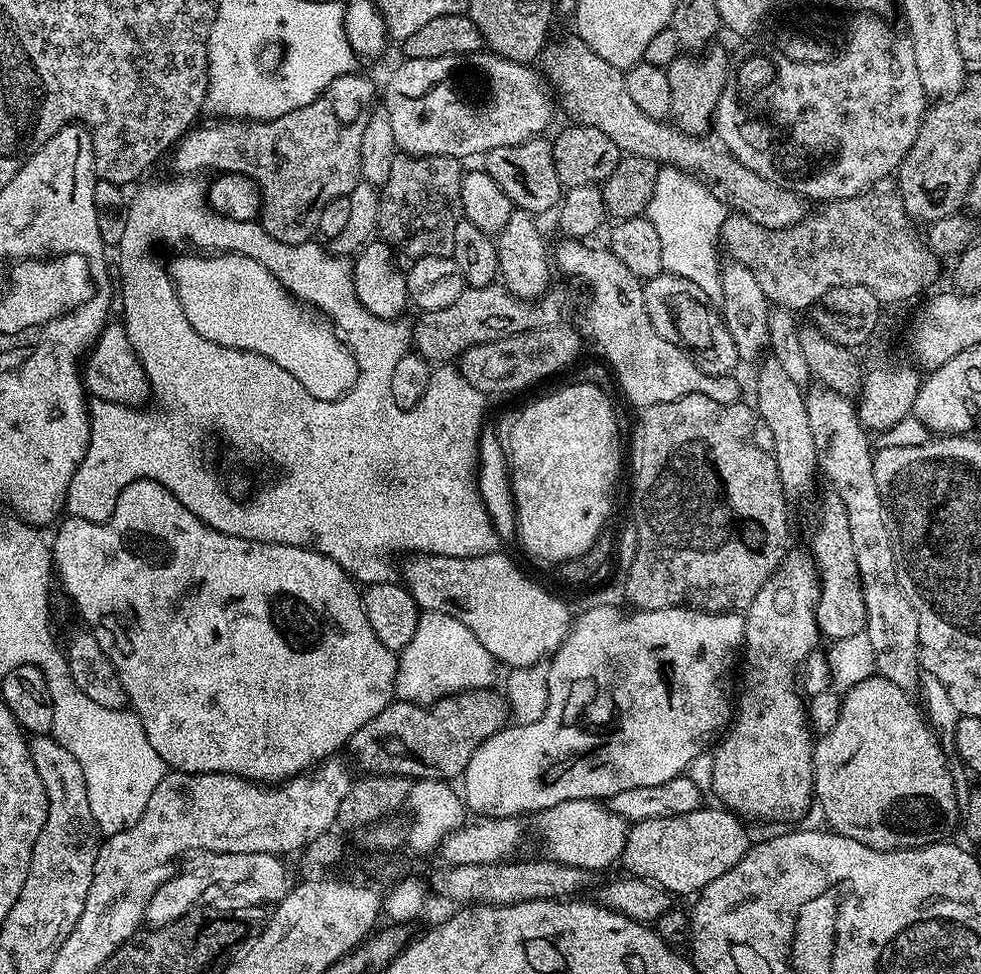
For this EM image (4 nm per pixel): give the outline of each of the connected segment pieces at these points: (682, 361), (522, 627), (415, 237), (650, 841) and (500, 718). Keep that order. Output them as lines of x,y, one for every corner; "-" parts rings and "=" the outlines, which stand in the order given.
564,238
554,248
554,264
572,280
588,287
588,324
598,347
604,351
615,383
636,410
649,408
658,402
674,402
686,394
702,394
714,402
735,404
741,399
740,384
735,375
706,374
684,349
666,342
650,322
640,295
642,282
607,248
591,248
580,238
=
497,550
484,556
416,554
405,566
402,580
421,610
441,612
450,614
450,618
458,618
458,622
465,624
470,634
474,634
478,642
486,646
493,660
501,665
508,664
509,669
535,669
539,665
539,660
547,661
552,653
562,646
574,623
574,612
571,612
558,597
551,596
542,585
535,584
510,557
503,556
502,552
=
398,154
390,169
390,178
382,185
380,192
380,213
378,214
378,236
393,249
409,252
409,257
446,256
454,250
454,226
462,219
462,178
465,169
454,156
409,156
=
701,806
690,814
674,818
650,818
646,822
631,825
622,857
622,865
628,871
625,873
637,880
653,880
677,897
691,897
714,882
714,878
722,878
726,870
742,862
748,853
750,839
741,817
723,807
715,807
=
492,688
459,692
427,706
396,700
352,735
350,749
364,774
452,782
455,776
463,777
470,758
474,758
474,750
509,720
508,701

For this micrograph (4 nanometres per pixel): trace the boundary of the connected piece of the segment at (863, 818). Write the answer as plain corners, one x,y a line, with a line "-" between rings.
879,674
866,678
866,682
858,682
858,686
847,689
843,693
840,701
840,716
837,718
834,728
816,740
812,750
814,800
818,808
820,804
825,818
828,819
827,827
840,836
854,838
854,842
862,842
862,846
870,846
874,850
883,852
900,852
903,848
924,848
928,844
939,844
947,837
944,835
951,828
955,829
958,824
958,796
956,800
956,788
952,785
952,772
948,769
949,757
945,755
936,733
929,727
925,713
919,707
916,709
912,698
909,693
894,686
894,682
890,682

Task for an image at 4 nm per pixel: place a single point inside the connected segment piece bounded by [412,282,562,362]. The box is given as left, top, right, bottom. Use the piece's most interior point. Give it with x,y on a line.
489,313

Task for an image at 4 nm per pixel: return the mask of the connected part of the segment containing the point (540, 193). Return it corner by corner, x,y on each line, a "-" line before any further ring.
544,138
527,140
518,146
502,146
498,150
483,153
482,170
502,186
506,198
519,211
539,214
551,213
562,199
562,185
558,178
558,170
554,168
552,145

